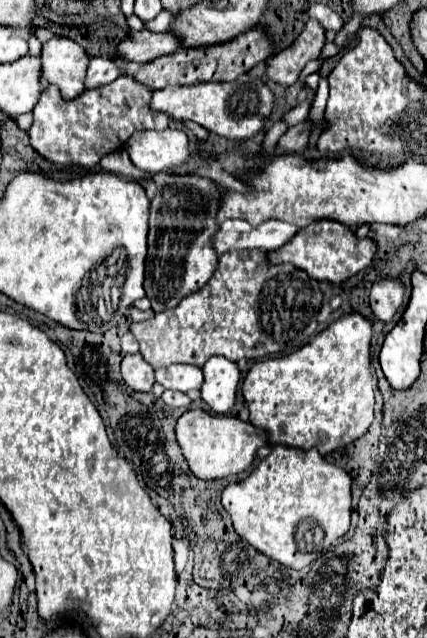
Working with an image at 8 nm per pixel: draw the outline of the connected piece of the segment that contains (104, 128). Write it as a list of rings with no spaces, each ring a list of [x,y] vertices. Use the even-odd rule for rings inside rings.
[[[120,75],[116,81],[84,91],[78,99],[62,99],[58,87],[48,85],[34,107],[34,123],[28,131],[30,145],[56,165],[94,167],[106,153],[122,149],[128,137],[138,129],[162,131],[170,125],[170,117],[162,111],[150,111],[152,91],[132,79]]]

